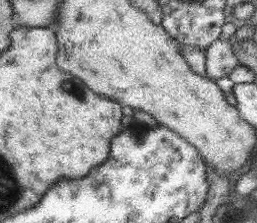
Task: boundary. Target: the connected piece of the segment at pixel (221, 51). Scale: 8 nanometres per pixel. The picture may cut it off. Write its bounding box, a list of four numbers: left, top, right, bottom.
[204,39,239,81]

